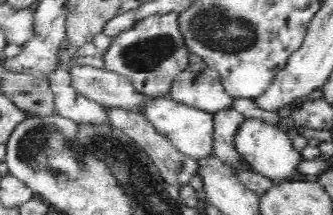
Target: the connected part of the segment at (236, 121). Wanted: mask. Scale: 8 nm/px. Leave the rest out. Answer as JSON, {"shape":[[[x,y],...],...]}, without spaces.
{"shape":[[[233,108],[213,113],[213,155],[231,166],[237,175],[241,158],[235,149],[235,134],[246,119]]]}

